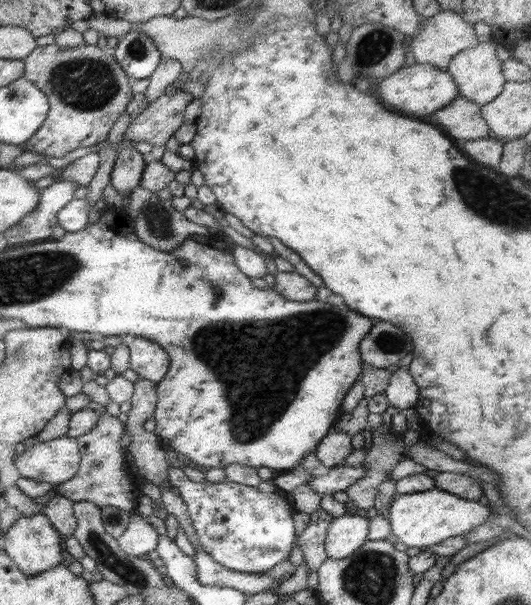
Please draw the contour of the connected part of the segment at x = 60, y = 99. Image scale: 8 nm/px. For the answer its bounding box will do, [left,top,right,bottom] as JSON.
[21,44,132,157]

